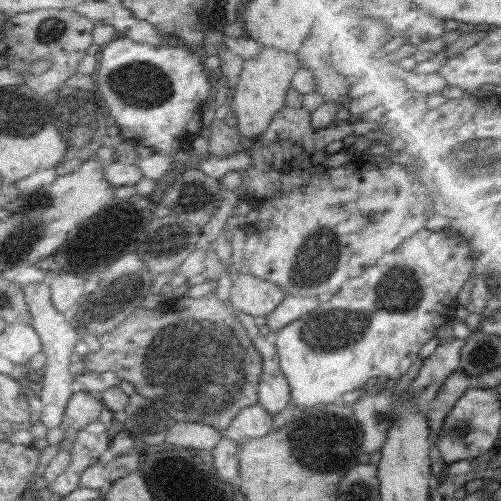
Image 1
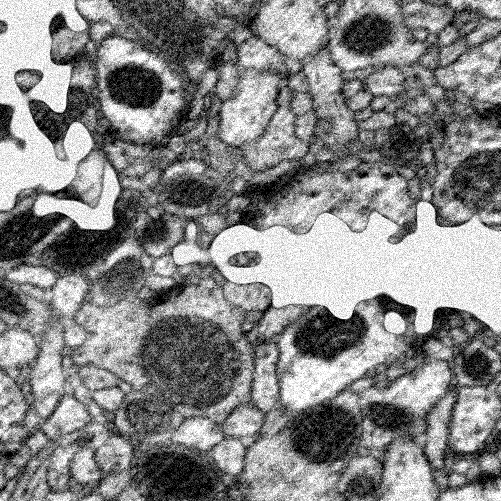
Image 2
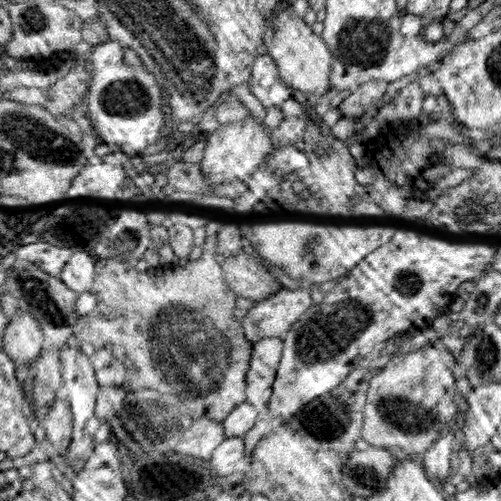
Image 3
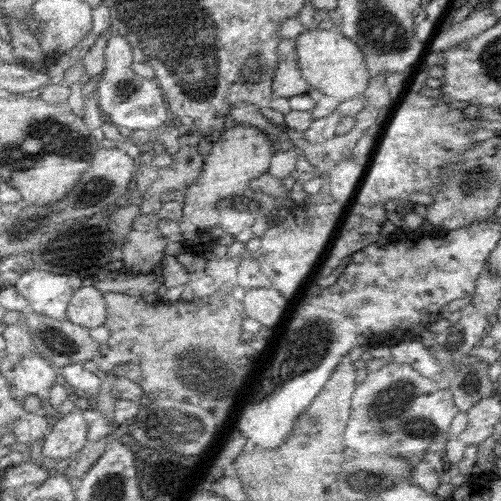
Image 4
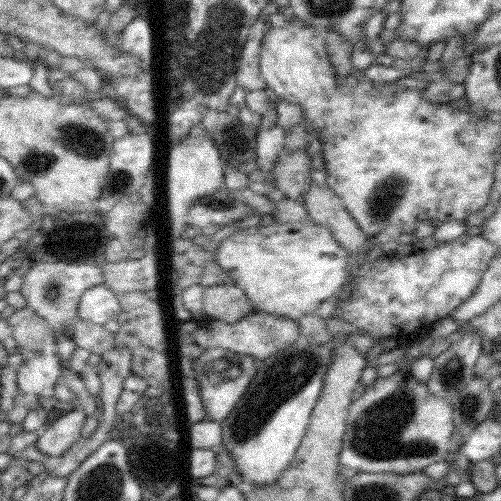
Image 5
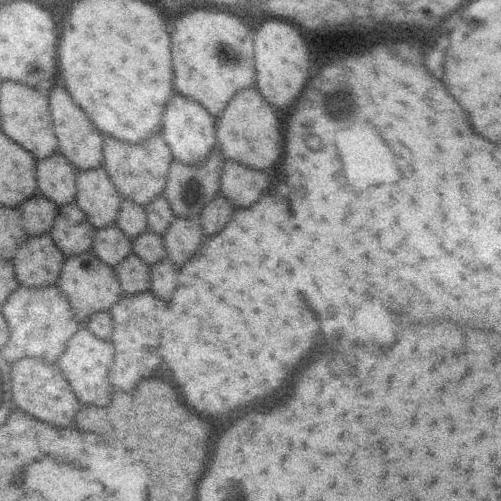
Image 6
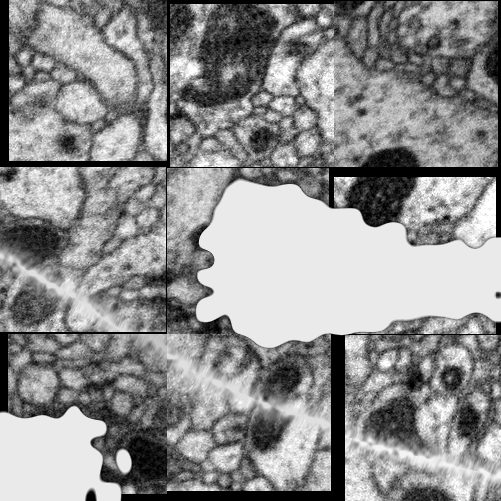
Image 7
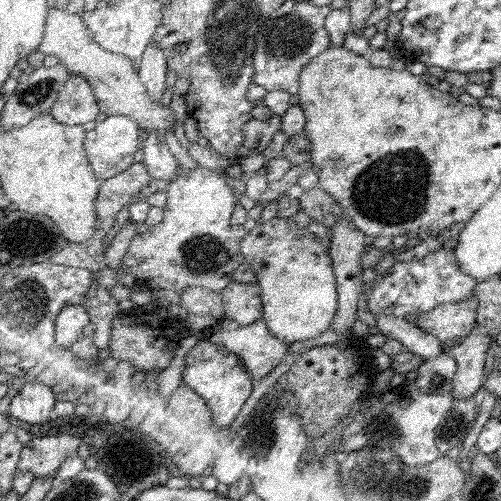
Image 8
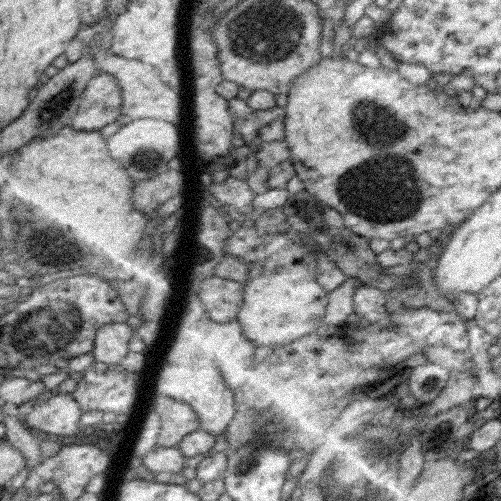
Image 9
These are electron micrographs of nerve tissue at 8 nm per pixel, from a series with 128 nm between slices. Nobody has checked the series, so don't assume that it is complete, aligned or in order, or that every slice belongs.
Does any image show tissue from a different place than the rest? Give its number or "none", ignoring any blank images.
6

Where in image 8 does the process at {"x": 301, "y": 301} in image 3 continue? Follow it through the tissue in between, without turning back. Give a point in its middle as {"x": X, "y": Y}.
{"x": 258, "y": 349}

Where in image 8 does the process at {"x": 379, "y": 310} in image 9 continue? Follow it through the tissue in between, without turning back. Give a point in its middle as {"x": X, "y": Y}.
{"x": 414, "y": 340}

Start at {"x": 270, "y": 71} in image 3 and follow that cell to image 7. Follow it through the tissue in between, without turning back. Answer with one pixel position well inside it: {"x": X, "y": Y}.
{"x": 297, "y": 43}

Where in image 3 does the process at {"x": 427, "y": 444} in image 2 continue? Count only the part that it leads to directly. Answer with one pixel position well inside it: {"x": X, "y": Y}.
{"x": 437, "y": 466}

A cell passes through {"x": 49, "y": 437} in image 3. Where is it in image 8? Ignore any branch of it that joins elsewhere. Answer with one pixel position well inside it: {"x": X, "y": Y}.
{"x": 43, "y": 456}

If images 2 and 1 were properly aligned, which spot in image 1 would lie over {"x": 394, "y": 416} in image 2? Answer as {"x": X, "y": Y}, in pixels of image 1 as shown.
{"x": 399, "y": 420}

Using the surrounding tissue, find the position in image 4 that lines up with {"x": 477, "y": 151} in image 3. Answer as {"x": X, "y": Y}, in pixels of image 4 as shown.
{"x": 473, "y": 116}

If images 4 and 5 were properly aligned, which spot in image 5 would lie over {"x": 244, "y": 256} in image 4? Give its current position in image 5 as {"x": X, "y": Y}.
{"x": 200, "y": 253}

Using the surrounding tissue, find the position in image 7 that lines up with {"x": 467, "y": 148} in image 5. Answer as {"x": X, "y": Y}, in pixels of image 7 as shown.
{"x": 456, "y": 137}

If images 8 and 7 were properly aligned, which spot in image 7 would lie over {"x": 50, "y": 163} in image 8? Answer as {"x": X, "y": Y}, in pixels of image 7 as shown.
{"x": 46, "y": 173}

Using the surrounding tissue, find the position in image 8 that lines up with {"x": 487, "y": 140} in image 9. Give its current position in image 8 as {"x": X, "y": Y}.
{"x": 495, "y": 141}

